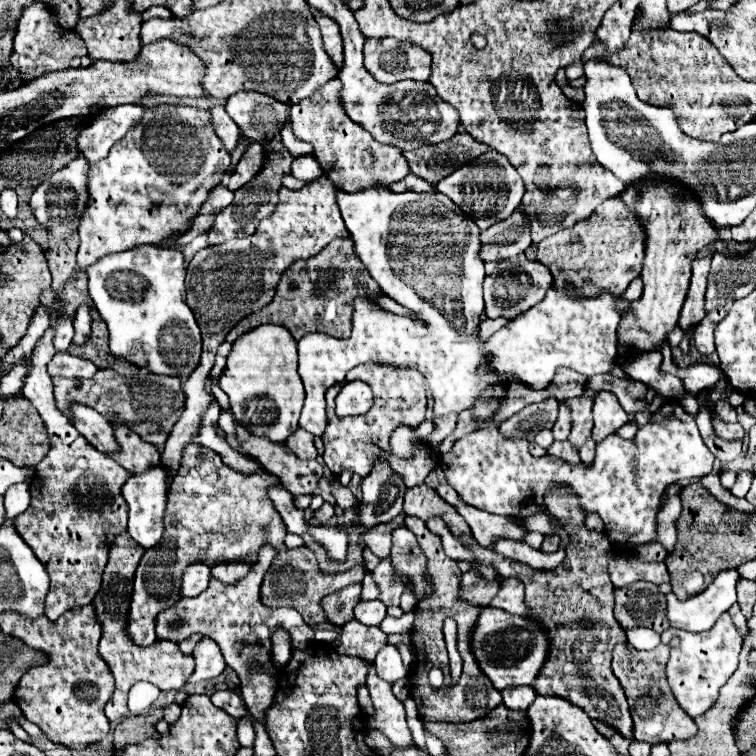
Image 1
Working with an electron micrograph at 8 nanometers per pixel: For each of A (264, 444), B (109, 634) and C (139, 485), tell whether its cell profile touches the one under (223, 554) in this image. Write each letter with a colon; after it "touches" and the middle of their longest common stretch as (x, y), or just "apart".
A: touches (276, 476)
B: touches (129, 606)
C: touches (163, 518)

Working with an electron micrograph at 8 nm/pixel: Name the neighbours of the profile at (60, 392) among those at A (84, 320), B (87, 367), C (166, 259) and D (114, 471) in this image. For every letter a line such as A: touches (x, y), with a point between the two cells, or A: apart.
A: apart
B: touches (76, 377)
C: touches (161, 374)
D: touches (55, 402)

